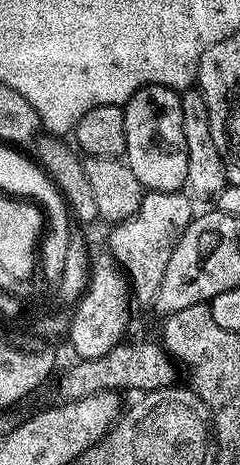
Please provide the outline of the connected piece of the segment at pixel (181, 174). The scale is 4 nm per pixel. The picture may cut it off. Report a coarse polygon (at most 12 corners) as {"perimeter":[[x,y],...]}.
{"perimeter":[[150,83],[123,107],[127,168],[147,191],[187,182],[183,100]]}

